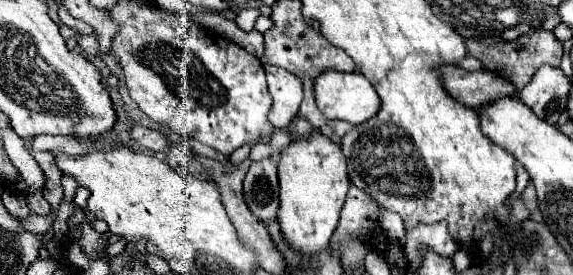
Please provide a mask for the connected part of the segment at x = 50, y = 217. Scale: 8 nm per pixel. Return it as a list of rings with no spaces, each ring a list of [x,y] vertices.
[[[51,211],[45,217],[29,217],[29,221],[21,221],[21,225],[27,229],[27,231],[33,231],[33,233],[47,233],[51,229],[51,223],[56,219],[56,215]]]

